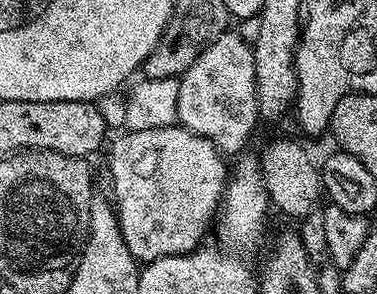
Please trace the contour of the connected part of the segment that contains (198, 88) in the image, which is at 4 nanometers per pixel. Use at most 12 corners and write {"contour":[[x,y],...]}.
{"contour":[[235,31],[178,78],[178,124],[240,154],[260,120]]}

